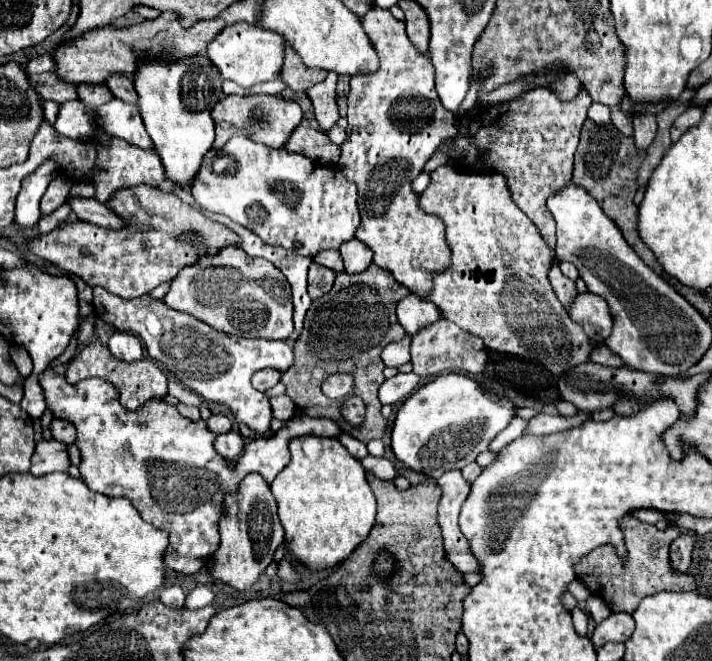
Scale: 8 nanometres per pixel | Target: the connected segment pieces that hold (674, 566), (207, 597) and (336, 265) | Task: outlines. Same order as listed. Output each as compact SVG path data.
M681 534L677 540L673 540L671 548L669 548L669 564L671 570L677 574L685 574L689 564L691 564L691 550L693 550L693 536L691 534Z
M199 584L199 586L195 586L195 588L191 590L191 594L187 596L185 606L187 606L187 608L205 608L205 606L209 606L211 602L213 602L213 592L211 592L207 586Z
M339 250L319 252L313 260L315 260L317 264L321 264L321 266L327 266L327 268L335 270L337 274L339 274L339 272L343 272L343 262L341 262L341 256L339 256Z

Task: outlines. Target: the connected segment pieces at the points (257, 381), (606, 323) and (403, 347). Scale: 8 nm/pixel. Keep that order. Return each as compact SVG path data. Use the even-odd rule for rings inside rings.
M265 368L265 370L259 370L257 374L253 374L251 378L251 384L255 390L259 392L267 392L269 388L273 388L281 378L281 372L279 370L273 370L273 368Z
M577 294L577 298L569 306L569 316L585 330L589 340L605 342L611 334L613 318L609 314L607 302L595 294Z
M405 336L399 342L389 342L383 350L381 350L381 358L385 366L399 366L399 364L407 364L411 360L409 356L409 336Z

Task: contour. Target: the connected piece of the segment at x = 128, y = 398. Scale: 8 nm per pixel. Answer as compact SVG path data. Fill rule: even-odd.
M93 342L93 344L87 344L71 362L69 362L69 368L67 368L67 380L69 382L79 382L79 380L85 380L85 378L93 378L93 376L99 376L99 378L105 378L105 380L111 380L119 394L121 394L121 402L123 406L127 406L129 410L137 410L145 400L149 398L163 398L167 394L167 376L165 372L159 368L159 364L151 358L145 358L145 360L133 360L133 362L125 362L125 360L119 360L115 358L109 348L101 342Z

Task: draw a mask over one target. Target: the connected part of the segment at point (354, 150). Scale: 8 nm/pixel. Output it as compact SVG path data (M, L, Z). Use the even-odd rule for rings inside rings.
M373 6L361 18L363 30L369 36L377 56L381 60L381 68L377 74L351 78L349 92L349 112L347 112L347 140L341 144L341 172L359 186L359 210L361 210L361 226L357 228L357 240L373 250L373 262L393 274L393 278L421 298L427 296L431 286L433 270L445 270L449 266L449 246L445 242L445 226L439 218L417 210L417 194L411 190L411 180L423 170L425 162L439 148L445 138L453 138L457 128L457 116L443 108L437 98L433 84L433 66L425 54L419 54L415 46L409 42L405 34L405 24L389 10Z

